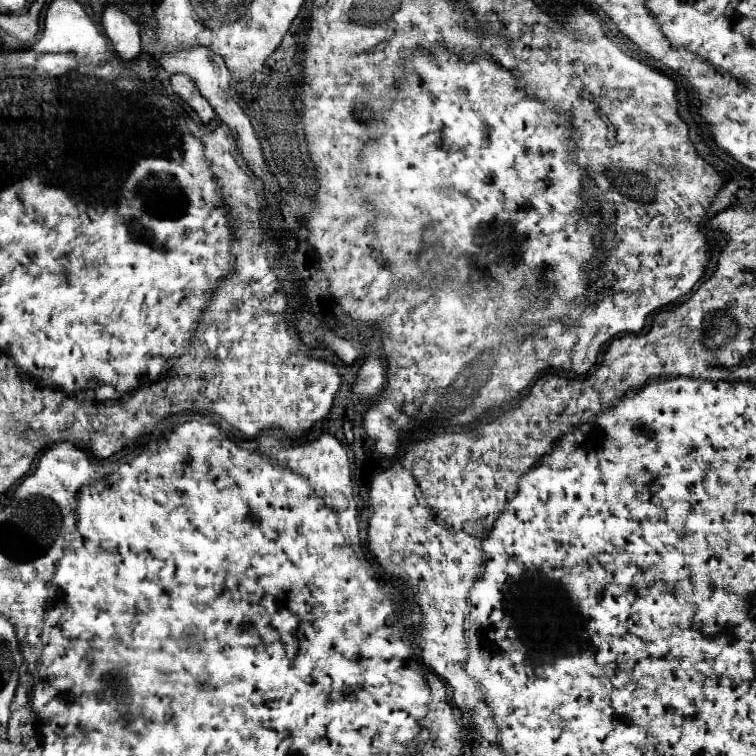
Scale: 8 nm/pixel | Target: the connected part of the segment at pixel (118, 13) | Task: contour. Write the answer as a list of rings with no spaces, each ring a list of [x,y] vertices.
[[[110,2],[110,4],[104,6],[102,28],[104,28],[108,40],[112,42],[114,50],[124,60],[132,60],[132,58],[136,58],[142,52],[140,28],[120,4]]]

